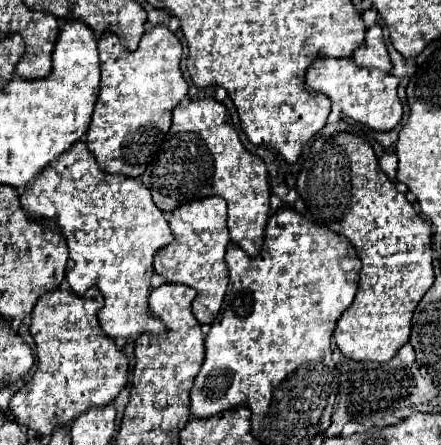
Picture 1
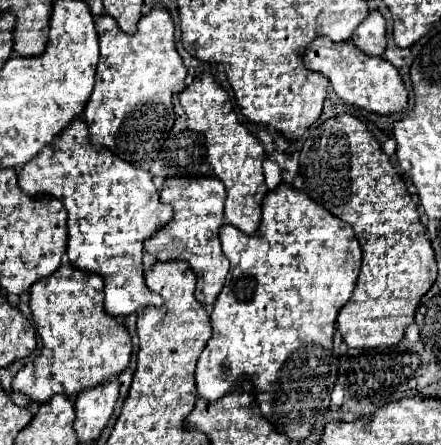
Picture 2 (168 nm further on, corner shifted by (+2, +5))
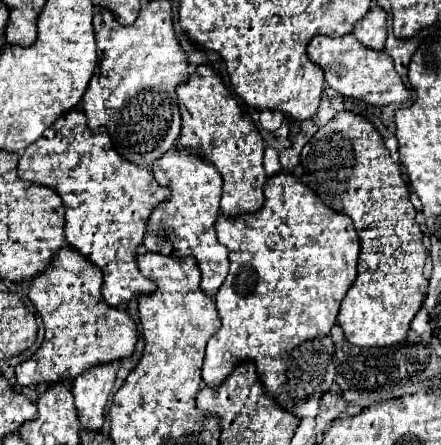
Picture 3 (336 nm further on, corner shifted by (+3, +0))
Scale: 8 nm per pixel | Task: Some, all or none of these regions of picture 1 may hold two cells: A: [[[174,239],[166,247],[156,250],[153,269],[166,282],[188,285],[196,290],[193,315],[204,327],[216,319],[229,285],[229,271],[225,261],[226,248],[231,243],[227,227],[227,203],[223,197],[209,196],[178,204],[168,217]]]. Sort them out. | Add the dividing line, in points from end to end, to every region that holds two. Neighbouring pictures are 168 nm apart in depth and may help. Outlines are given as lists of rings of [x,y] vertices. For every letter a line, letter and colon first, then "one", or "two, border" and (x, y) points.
A: one

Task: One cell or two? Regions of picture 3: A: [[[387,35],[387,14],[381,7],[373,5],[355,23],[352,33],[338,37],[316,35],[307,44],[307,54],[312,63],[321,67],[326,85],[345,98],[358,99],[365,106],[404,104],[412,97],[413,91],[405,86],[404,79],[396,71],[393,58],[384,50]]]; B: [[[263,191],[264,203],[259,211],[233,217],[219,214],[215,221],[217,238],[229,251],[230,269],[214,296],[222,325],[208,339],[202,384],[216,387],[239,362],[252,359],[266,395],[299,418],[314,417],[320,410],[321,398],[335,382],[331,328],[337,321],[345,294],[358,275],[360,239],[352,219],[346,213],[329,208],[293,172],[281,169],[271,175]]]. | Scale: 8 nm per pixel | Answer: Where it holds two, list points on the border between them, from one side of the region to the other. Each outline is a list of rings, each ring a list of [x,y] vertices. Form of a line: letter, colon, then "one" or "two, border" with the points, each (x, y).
A: two, border (352, 33), (366, 46), (375, 50), (384, 50)
B: one

